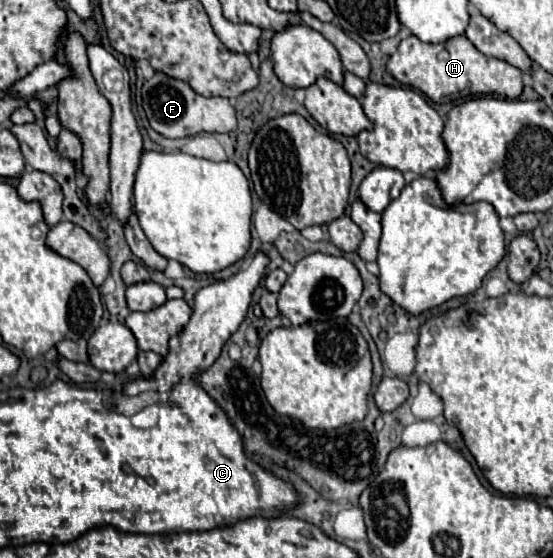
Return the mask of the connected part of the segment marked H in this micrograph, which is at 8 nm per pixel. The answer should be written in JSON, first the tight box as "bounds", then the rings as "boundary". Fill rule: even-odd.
{"bounds":[387,36,523,104],"boundary":[[[407,36],[387,60],[387,72],[405,86],[421,90],[429,100],[443,104],[465,96],[499,94],[505,98],[519,98],[523,90],[523,74],[505,60],[481,54],[467,36],[455,36],[441,44],[425,44],[417,36]]]}

